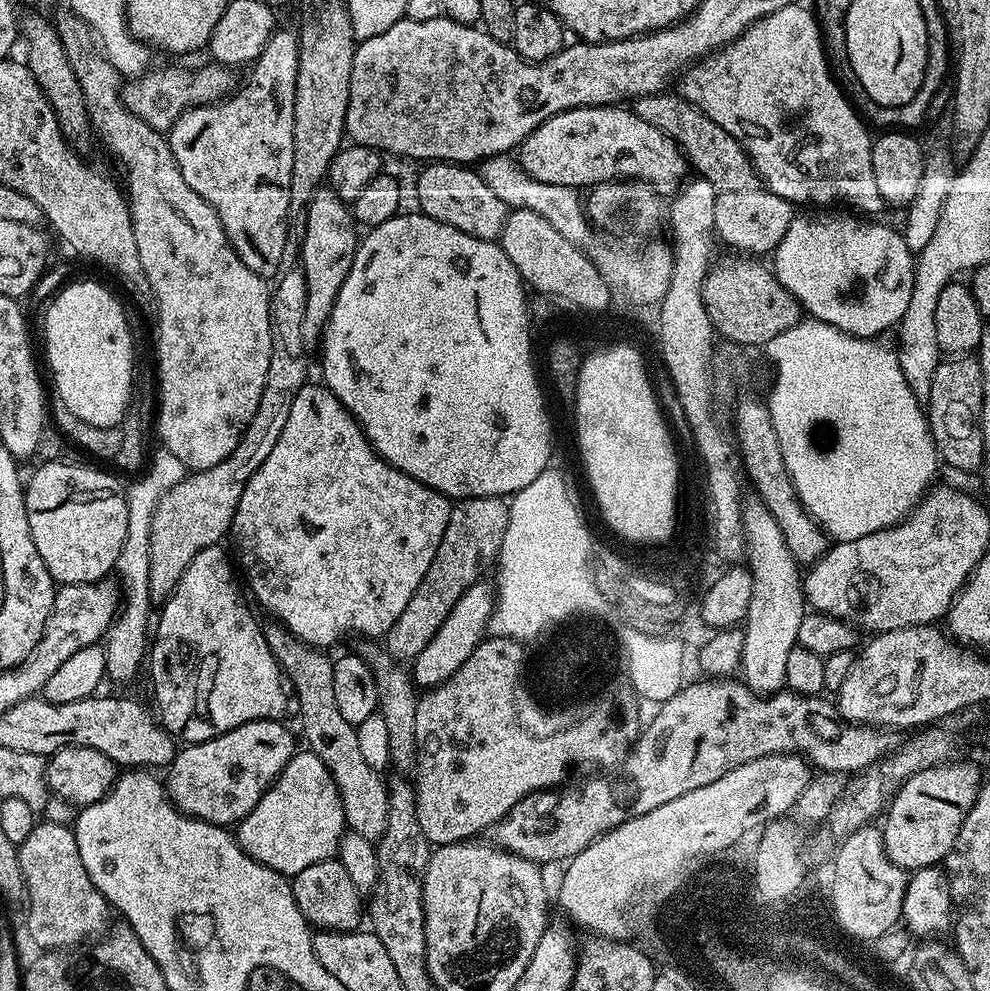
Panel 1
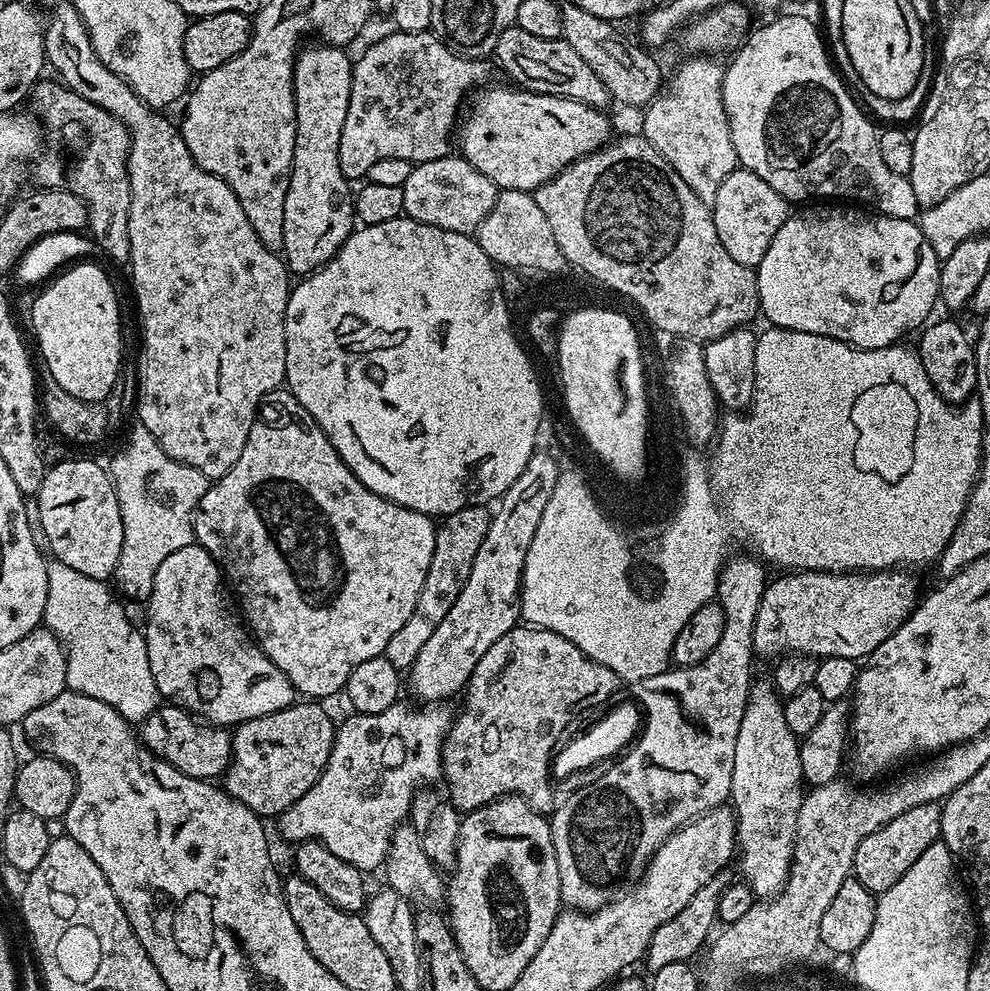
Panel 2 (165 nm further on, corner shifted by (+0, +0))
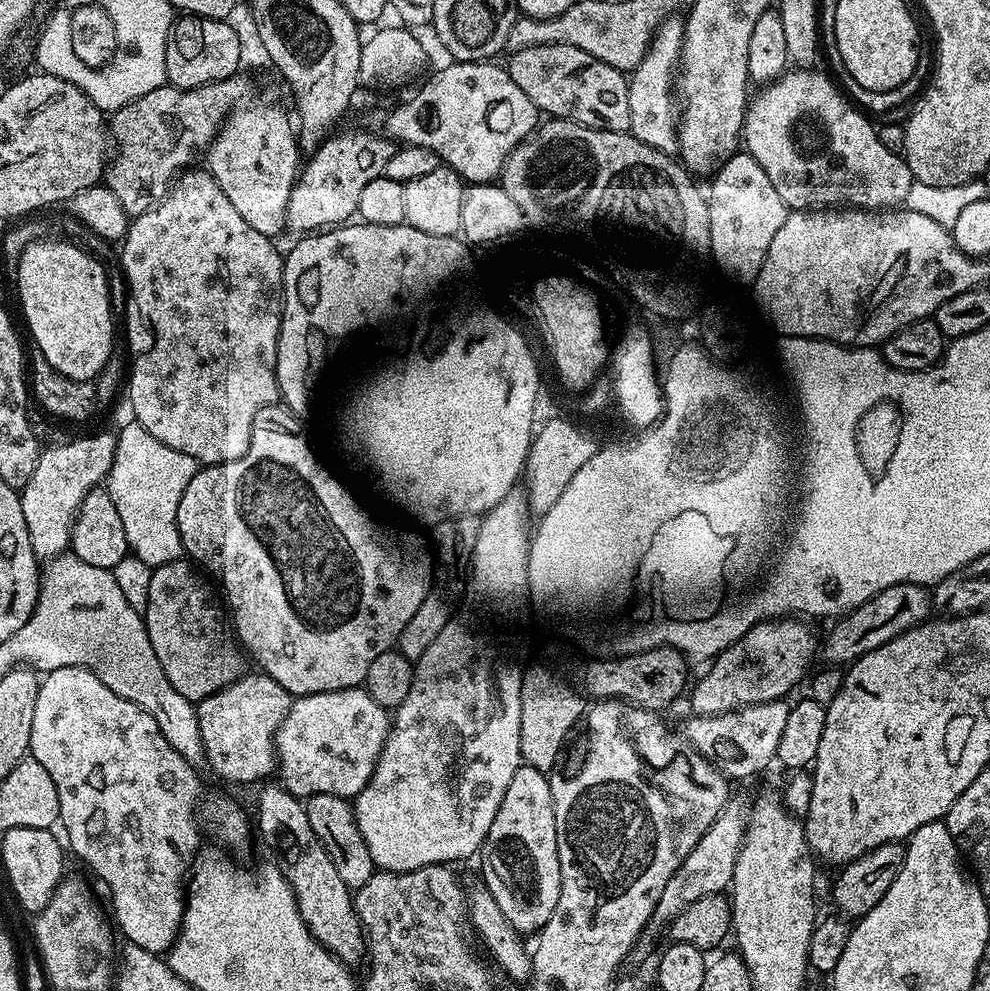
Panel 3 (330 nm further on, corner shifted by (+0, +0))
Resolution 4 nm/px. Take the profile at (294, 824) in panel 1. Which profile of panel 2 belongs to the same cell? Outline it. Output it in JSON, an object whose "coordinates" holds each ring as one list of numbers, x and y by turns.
{"coordinates":[[424,702,419,706,415,703,412,703,413,705,404,703,394,703,386,710,382,710,382,714,352,714,349,720,339,721,336,729,336,741,332,744,332,753,326,762,324,773,318,778,318,782,314,782,314,786,310,786,310,790,306,790,306,794,302,794,302,798,298,798,298,802,294,802,294,806,287,808,278,817,280,832,286,839,292,840,291,842,316,840,319,844,325,844,332,854,338,854,338,858,342,858,342,862,350,862,350,866,354,866,359,872,365,874,371,874,375,868,377,871,383,865,384,861,388,859,388,848,392,845,393,834,401,824,409,819,412,811,412,799,415,798,418,789,421,786,435,785,437,783,435,780,441,779,442,746,454,719,453,709,448,709,449,705,444,702]]}

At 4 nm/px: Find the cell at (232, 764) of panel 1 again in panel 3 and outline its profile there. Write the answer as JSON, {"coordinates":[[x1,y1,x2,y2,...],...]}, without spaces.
{"coordinates":[[363,686,295,697,276,731,279,783,301,798,318,794,354,798,374,774,389,727,389,709,378,706]]}

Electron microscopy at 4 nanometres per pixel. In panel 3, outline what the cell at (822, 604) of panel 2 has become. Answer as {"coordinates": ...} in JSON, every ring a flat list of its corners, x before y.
{"coordinates":[[785,618,783,620,770,620,763,624,756,625,755,628,752,629,747,635,743,637,733,646,733,648,728,648,727,651,723,653,723,655,716,657,715,660,711,661,708,673,705,674,704,677,701,678,700,681,695,681,694,687,691,689,690,697,692,696,692,708,697,717,699,716,721,716,724,712,738,712,741,708,746,708,748,706,754,706,755,704,766,704,768,702,774,702,775,700,783,700,789,694,788,691,791,690,792,687,795,686,796,683,799,682,800,679,803,678,804,675,807,677,809,675,808,667,811,666,812,663,815,662,816,656,818,660,818,640,816,644,816,636,812,633,813,625,811,623,805,622,800,618]]}

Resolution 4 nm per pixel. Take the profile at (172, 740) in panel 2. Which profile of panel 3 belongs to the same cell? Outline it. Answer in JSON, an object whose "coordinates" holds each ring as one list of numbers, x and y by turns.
{"coordinates":[[245,674,230,686,210,694,196,704,198,734,202,738,204,760,216,776,232,784,263,781,277,771,276,731,286,718,294,697,274,678]]}

